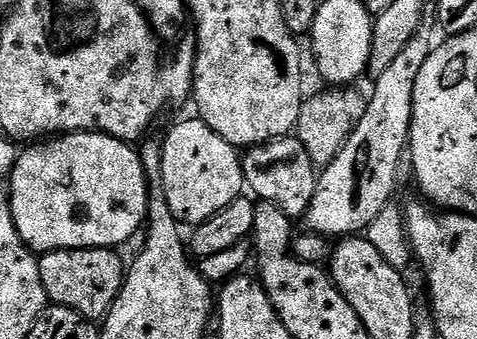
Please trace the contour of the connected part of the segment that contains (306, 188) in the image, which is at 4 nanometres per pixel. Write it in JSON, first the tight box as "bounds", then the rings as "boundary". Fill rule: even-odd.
{"bounds":[242,137,318,221],"boundary":[[[295,137],[273,139],[271,143],[263,143],[261,147],[247,148],[242,155],[242,166],[247,190],[249,192],[252,190],[251,194],[257,200],[278,205],[278,209],[282,209],[282,213],[286,213],[293,221],[299,220],[310,208],[310,201],[314,198],[318,168],[316,162],[310,157],[310,153],[306,153],[306,145],[302,145],[300,139]]]}

